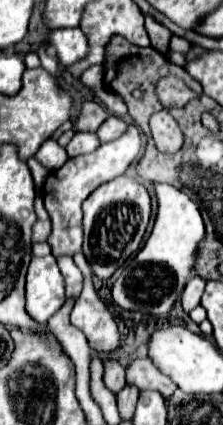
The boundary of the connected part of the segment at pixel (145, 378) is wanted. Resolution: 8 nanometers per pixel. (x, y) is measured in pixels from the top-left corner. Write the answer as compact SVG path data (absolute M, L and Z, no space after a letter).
M148 357L146 359L136 359L128 367L126 379L128 379L128 383L136 385L140 391L154 389L154 391L162 393L164 397L170 397L176 391L174 381L168 375L164 375Z

